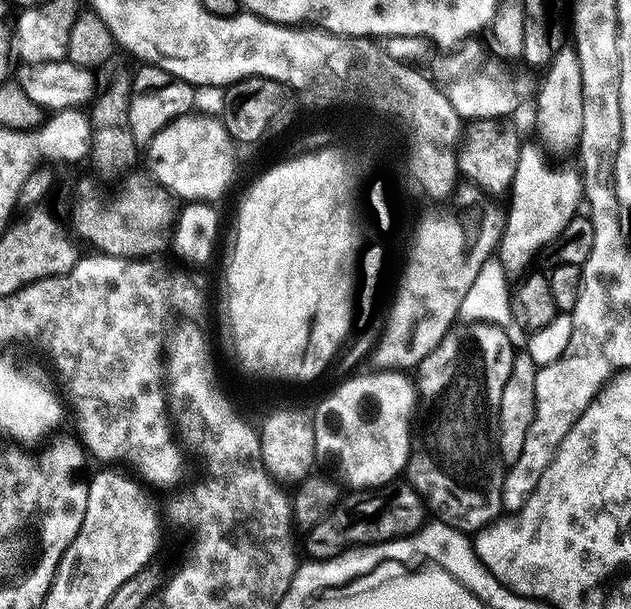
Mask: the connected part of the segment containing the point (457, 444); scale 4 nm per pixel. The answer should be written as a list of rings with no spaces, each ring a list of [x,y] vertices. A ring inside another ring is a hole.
[[[457,322],[453,324],[446,337],[446,349],[448,348],[448,356],[437,355],[435,357],[436,364],[440,367],[440,372],[444,376],[448,376],[452,372],[452,380],[448,380],[444,384],[444,393],[441,396],[424,396],[421,395],[416,401],[416,411],[414,413],[414,427],[412,429],[412,449],[408,451],[408,467],[406,469],[407,483],[411,484],[415,492],[422,497],[425,502],[427,511],[432,512],[437,521],[450,525],[451,528],[457,528],[465,534],[475,534],[480,529],[491,524],[497,519],[502,512],[502,482],[504,481],[504,473],[506,465],[500,458],[500,451],[496,449],[496,431],[498,430],[498,414],[500,413],[500,403],[502,402],[502,390],[506,387],[506,380],[510,378],[512,373],[512,358],[514,355],[514,347],[508,341],[507,331],[503,327],[499,327],[492,323],[463,323]]]

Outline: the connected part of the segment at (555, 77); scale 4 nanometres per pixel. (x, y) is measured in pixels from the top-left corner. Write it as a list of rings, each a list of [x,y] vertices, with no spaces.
[[[575,47],[563,48],[553,55],[546,70],[548,74],[544,78],[544,85],[536,96],[536,132],[540,135],[539,143],[556,156],[575,153],[579,149],[582,134],[582,70]]]

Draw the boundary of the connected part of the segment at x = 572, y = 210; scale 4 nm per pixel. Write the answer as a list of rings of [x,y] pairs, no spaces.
[[[525,143],[520,149],[510,187],[512,209],[507,209],[504,233],[500,235],[498,257],[512,278],[523,277],[533,267],[532,259],[539,252],[541,255],[558,238],[558,234],[566,230],[566,222],[570,222],[581,211],[584,196],[581,173],[566,172],[547,164],[544,161],[545,153],[533,144]]]

